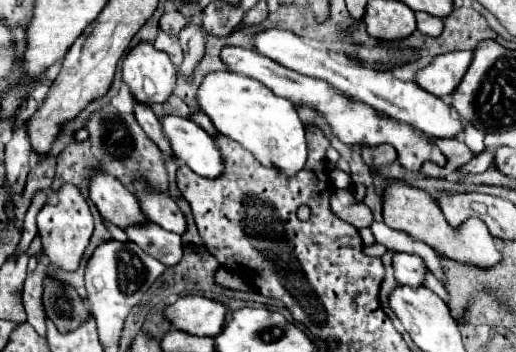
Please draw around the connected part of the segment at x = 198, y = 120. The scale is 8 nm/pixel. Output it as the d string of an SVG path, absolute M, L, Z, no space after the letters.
M196 111L196 113L192 113L194 117L192 117L192 121L196 123L196 125L200 125L200 127L204 127L212 137L216 137L218 135L218 129L214 129L212 127L212 121L210 121L210 117L206 115L206 113L202 113L202 111Z

